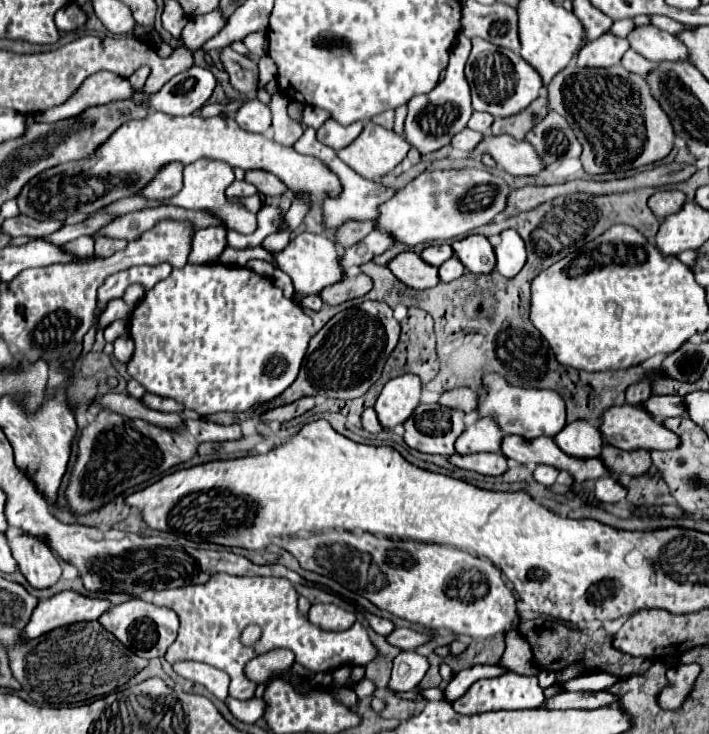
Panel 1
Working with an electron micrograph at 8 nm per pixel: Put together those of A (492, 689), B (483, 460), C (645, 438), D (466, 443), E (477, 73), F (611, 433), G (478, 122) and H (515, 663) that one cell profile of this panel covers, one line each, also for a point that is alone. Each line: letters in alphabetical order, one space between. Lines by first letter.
A
B
C F
D
E
G
H

